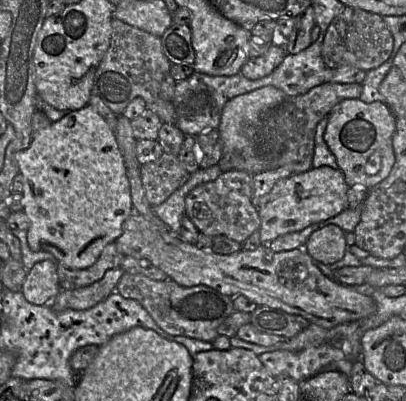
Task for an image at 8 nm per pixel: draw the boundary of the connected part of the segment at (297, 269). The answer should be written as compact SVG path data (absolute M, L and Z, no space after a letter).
M136 212L123 222L122 229L122 235L114 241L122 255L146 259L161 269L168 279L183 287L204 285L232 298L242 295L258 306L301 315L326 329L371 316L376 311L371 297L324 276L303 248L273 252L262 244L254 250L222 255L183 240L172 245L166 243L156 227Z

